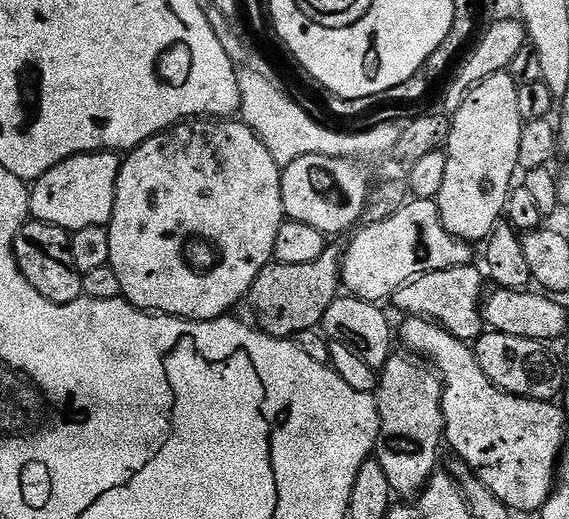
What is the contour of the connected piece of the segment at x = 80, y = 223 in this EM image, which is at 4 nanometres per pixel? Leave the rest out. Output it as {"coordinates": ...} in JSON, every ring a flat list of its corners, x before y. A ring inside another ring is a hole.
{"coordinates":[[111,151,75,155,50,169,31,184,28,210,37,223,58,225,69,233,78,229,107,227,114,213,114,197,122,159]]}

